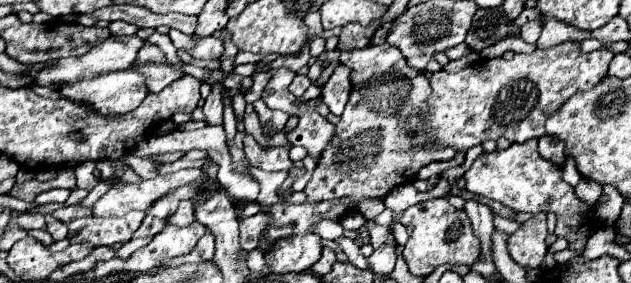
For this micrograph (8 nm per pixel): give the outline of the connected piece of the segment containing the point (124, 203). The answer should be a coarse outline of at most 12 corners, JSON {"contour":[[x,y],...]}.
{"contour":[[183,169],[139,183],[121,183],[99,197],[95,217],[147,211],[153,201],[191,181],[201,169]]}

